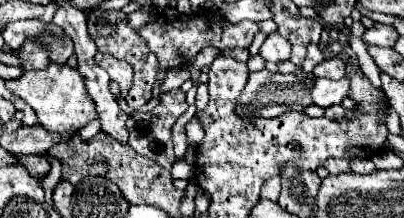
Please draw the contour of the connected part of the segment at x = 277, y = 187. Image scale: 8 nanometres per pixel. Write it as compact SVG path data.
M274 176L268 179L262 186L260 197L262 199L272 200L272 202L278 202L281 192L280 177Z

